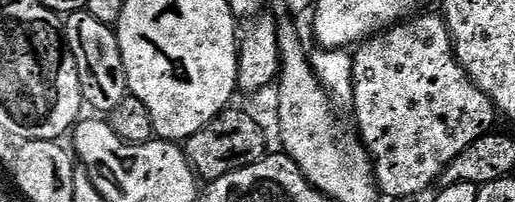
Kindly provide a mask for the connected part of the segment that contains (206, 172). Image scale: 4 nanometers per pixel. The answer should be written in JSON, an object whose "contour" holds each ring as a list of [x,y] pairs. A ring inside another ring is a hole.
{"contour":[[[227,110],[208,126],[192,134],[184,142],[186,161],[194,169],[194,175],[203,181],[219,180],[224,174],[232,174],[244,166],[252,166],[266,159],[266,132],[246,112]]]}

